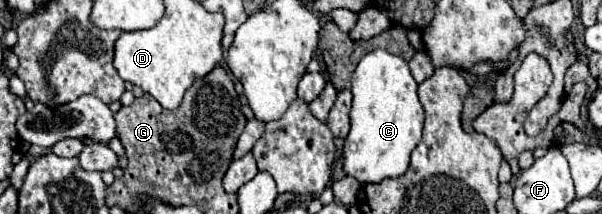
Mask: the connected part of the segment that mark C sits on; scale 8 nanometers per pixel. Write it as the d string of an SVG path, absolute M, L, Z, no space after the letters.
M377 48L365 54L351 78L351 132L345 138L343 170L361 184L397 178L409 166L409 154L421 142L425 110L417 96L417 82L403 56Z

